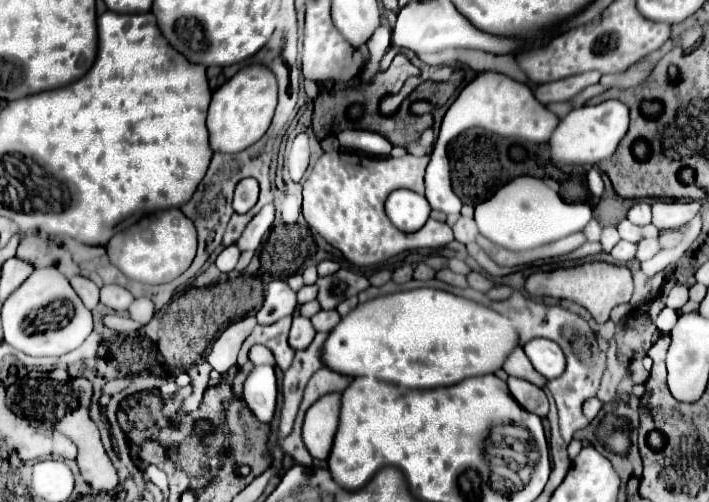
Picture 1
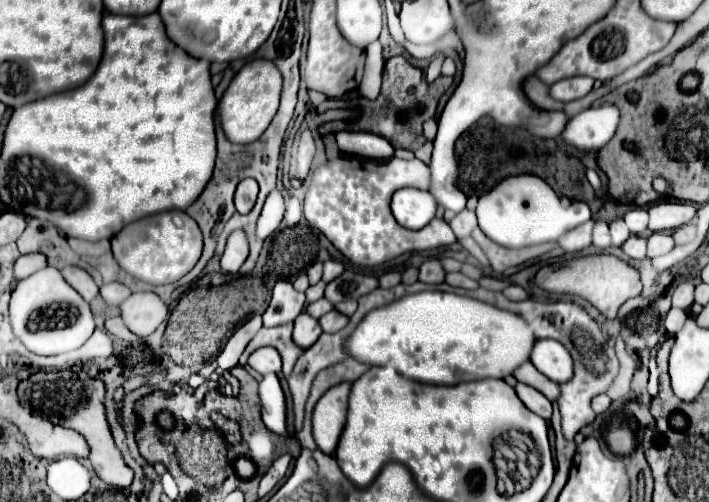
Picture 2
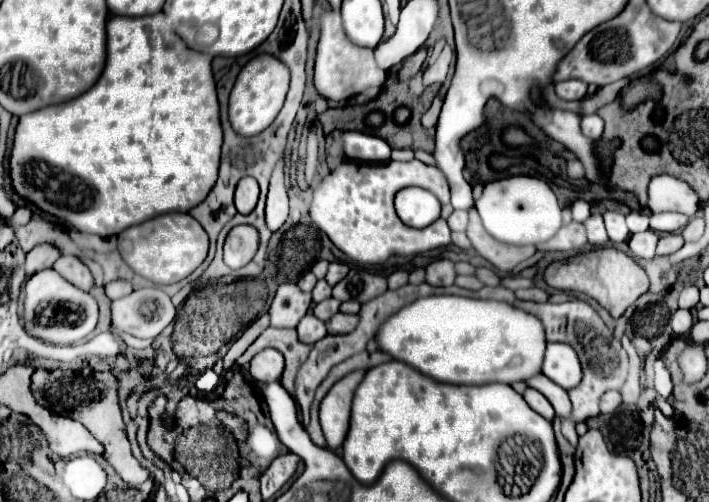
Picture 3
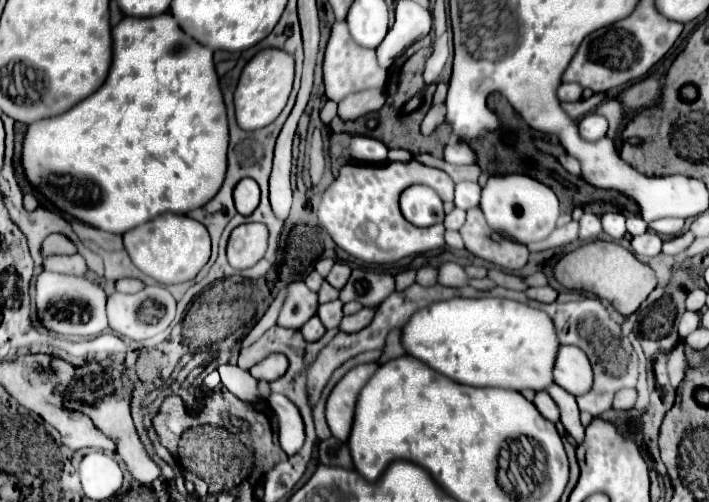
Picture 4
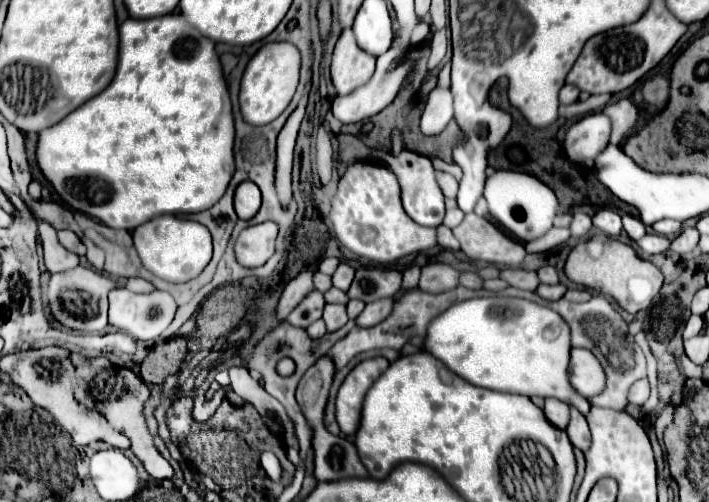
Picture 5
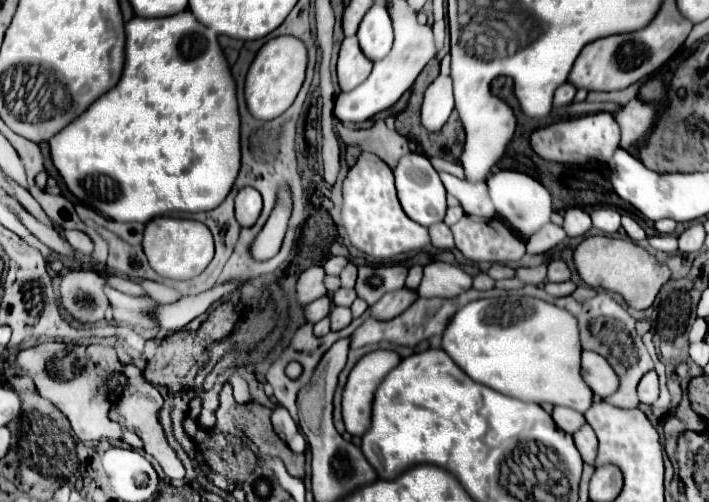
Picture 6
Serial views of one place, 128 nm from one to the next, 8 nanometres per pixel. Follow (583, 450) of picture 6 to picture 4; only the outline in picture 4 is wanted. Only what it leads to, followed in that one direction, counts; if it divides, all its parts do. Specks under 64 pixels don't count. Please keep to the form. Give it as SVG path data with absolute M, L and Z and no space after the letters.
M552 384L552 388L548 388L548 394L556 400L558 408L560 408L560 422L564 424L566 432L578 442L582 444L584 440L584 426L580 424L580 412L578 412L578 404L576 404L576 398L566 392L564 388Z

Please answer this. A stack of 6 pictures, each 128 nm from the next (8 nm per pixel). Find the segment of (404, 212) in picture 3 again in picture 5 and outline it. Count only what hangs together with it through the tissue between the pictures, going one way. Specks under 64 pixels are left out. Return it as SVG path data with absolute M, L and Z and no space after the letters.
M402 150L398 156L390 156L386 164L390 166L390 170L396 174L400 182L402 204L404 204L406 214L420 226L434 226L434 228L440 226L444 220L444 194L436 182L430 158L410 152L410 150Z

